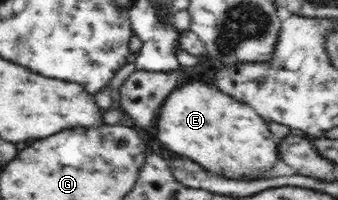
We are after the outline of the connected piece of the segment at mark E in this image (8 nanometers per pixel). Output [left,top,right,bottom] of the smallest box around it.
[157,81,279,179]

